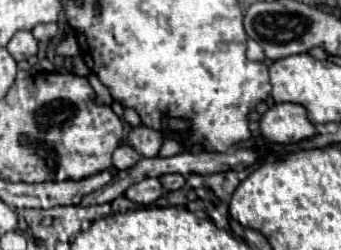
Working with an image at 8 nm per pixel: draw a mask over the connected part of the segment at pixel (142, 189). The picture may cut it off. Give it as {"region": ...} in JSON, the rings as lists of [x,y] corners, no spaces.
{"region":[[[144,179],[136,185],[132,185],[128,189],[128,193],[124,193],[130,201],[134,203],[140,203],[140,205],[152,205],[158,197],[164,195],[164,189],[160,185],[158,179]]]}

